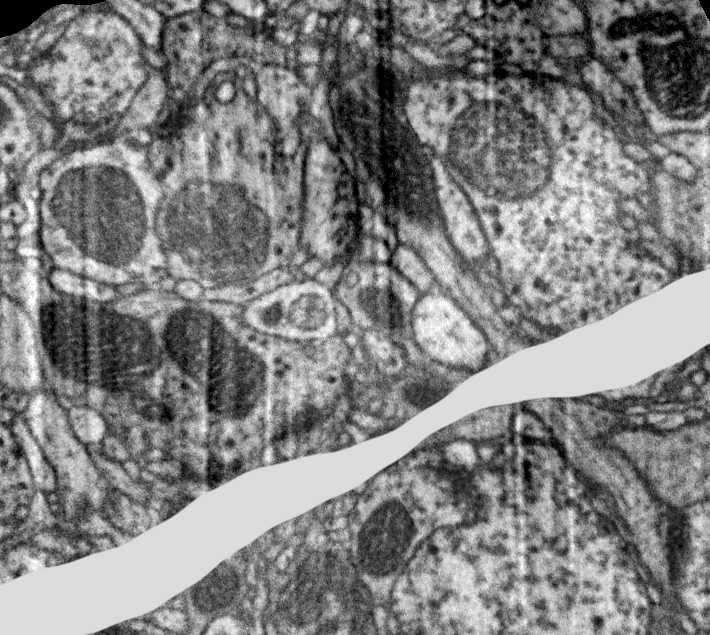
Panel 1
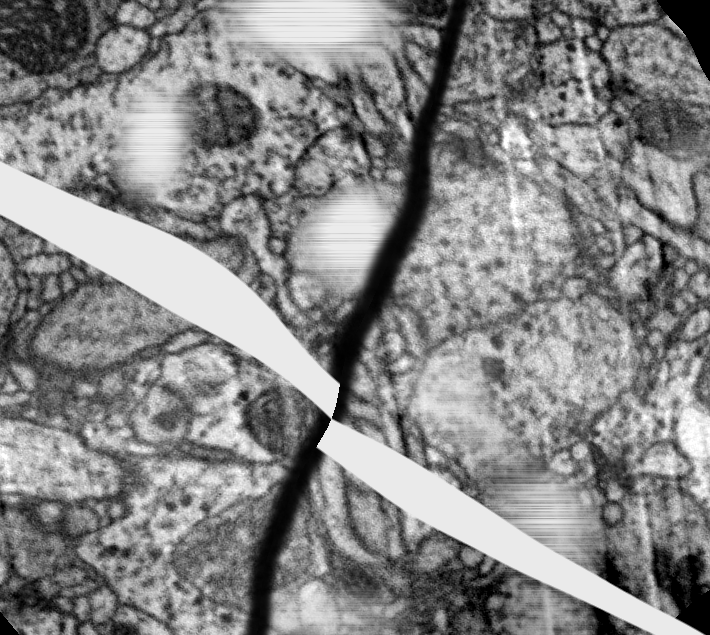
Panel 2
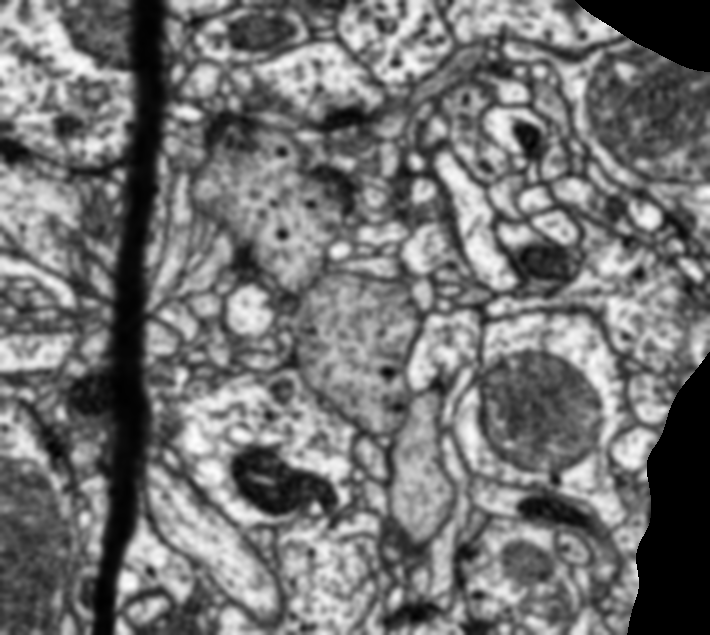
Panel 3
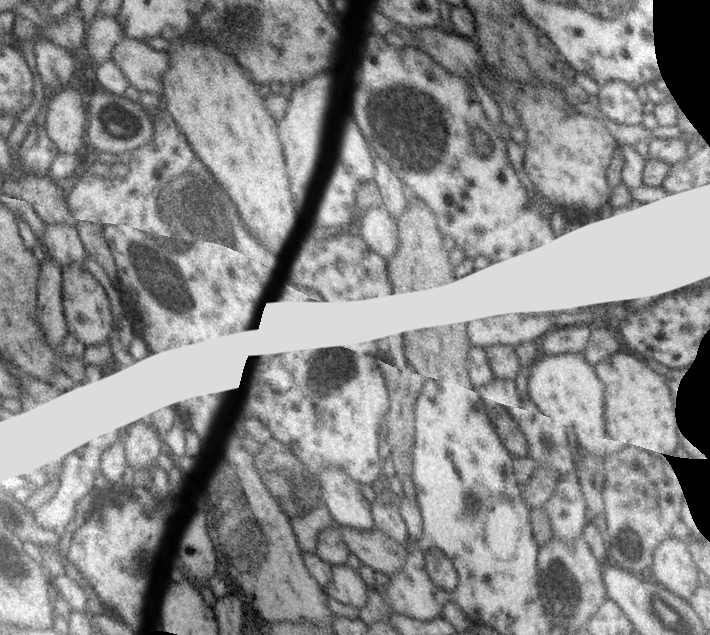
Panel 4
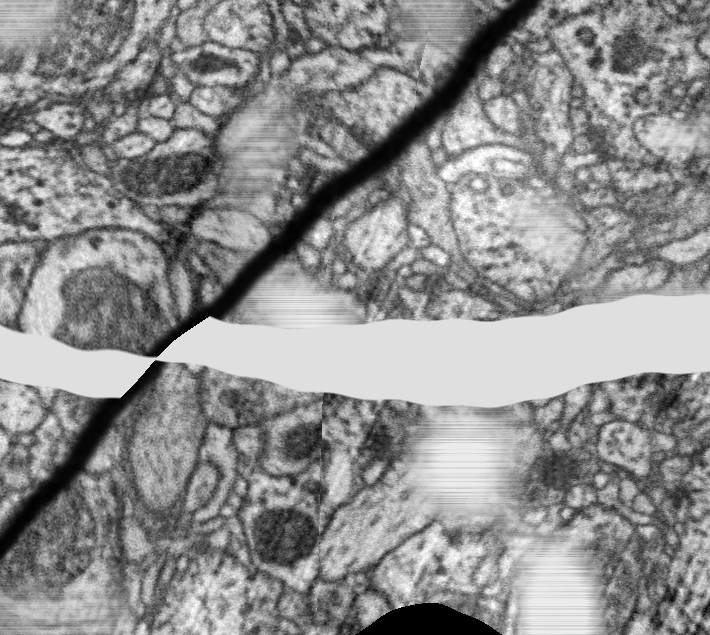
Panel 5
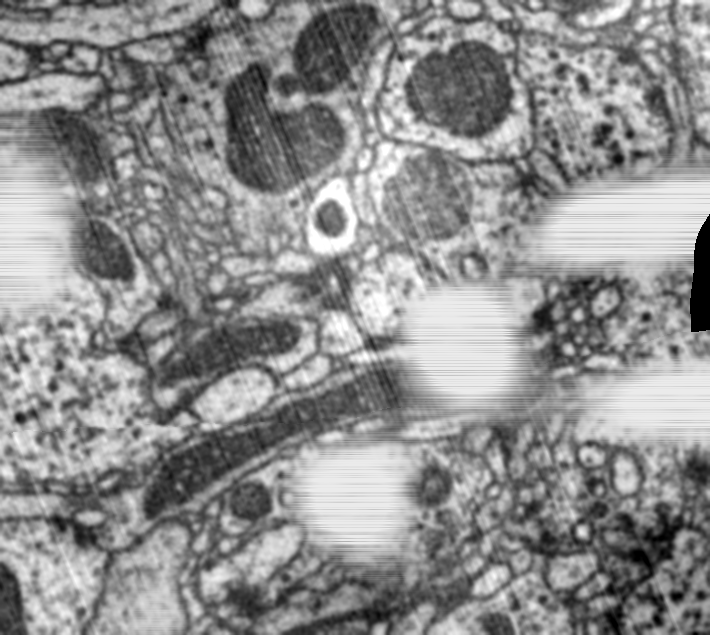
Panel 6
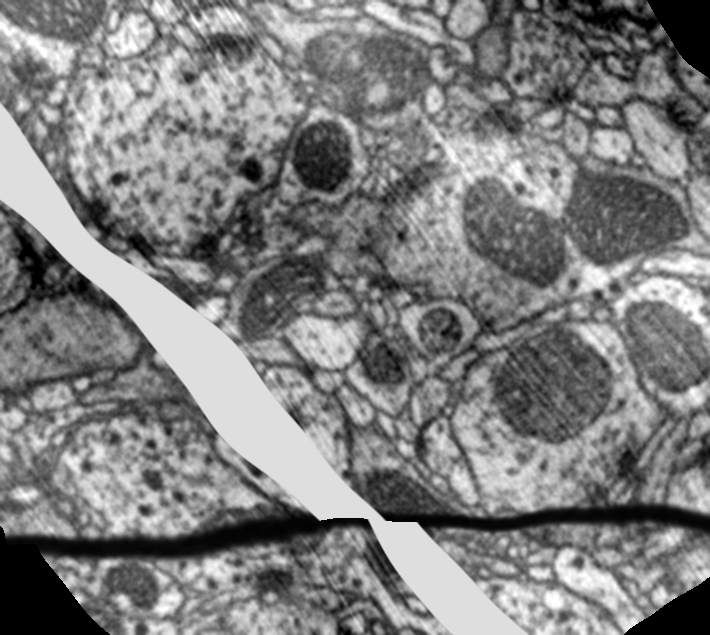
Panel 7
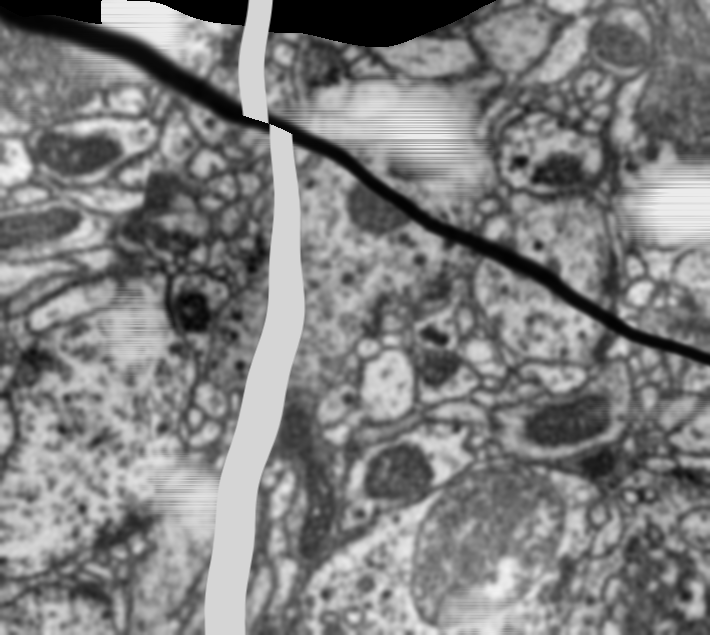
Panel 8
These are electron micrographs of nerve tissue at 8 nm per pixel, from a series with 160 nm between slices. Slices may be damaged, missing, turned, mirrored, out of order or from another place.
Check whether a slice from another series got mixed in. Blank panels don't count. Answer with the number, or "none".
4

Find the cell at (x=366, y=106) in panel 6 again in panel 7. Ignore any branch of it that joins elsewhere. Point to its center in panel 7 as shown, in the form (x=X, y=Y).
(x=677, y=263)

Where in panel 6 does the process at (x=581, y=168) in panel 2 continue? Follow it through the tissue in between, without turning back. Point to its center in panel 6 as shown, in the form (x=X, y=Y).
(x=258, y=1)

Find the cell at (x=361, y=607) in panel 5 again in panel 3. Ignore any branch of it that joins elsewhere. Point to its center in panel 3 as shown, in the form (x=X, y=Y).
(x=140, y=614)

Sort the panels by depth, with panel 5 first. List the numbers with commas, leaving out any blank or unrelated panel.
5, 3, 2, 8, 7, 1, 6

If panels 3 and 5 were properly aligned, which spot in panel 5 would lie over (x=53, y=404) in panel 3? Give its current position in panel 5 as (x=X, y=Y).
(x=591, y=475)

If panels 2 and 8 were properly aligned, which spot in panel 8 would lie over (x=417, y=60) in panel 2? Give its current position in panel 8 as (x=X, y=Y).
(x=170, y=166)

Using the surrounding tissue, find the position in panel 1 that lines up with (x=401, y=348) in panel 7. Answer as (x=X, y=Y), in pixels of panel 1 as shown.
(x=350, y=307)

